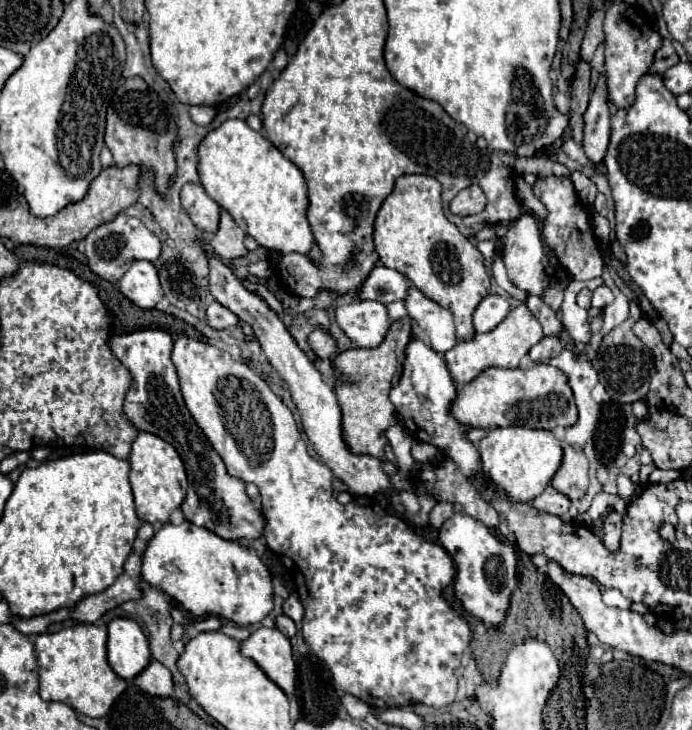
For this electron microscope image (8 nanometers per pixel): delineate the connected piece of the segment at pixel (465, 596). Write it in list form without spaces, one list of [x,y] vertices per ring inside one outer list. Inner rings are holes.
[[[457,512],[449,518],[439,530],[439,542],[449,552],[455,564],[455,596],[461,600],[463,608],[471,612],[475,618],[483,620],[489,626],[497,626],[507,616],[509,598],[517,586],[515,568],[517,556],[515,550],[501,542],[495,532],[491,532],[479,520]]]

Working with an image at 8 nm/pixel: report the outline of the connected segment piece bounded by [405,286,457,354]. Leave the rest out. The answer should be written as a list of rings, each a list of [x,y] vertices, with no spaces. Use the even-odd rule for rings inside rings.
[[[415,286],[409,288],[409,294],[405,298],[405,306],[407,306],[411,320],[429,336],[429,344],[435,352],[445,354],[447,350],[451,350],[457,344],[457,334],[455,334],[451,310],[429,300]]]

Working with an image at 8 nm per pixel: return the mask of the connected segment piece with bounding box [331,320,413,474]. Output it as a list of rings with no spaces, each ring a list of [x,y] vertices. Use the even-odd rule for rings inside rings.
[[[397,320],[389,326],[389,332],[381,346],[363,350],[363,348],[351,348],[341,354],[331,362],[333,370],[337,372],[337,386],[335,394],[341,404],[343,412],[343,440],[349,446],[353,454],[369,454],[375,458],[381,458],[383,470],[387,474],[393,474],[397,466],[385,458],[384,449],[387,444],[385,430],[397,422],[395,406],[389,400],[389,390],[401,376],[403,368],[403,358],[405,358],[405,346],[411,340],[413,330],[409,320]]]

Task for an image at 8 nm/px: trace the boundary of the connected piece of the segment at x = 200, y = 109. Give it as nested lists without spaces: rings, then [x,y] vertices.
[[[189,106],[189,114],[191,114],[195,124],[205,126],[205,124],[209,124],[215,118],[217,110],[213,106]]]

